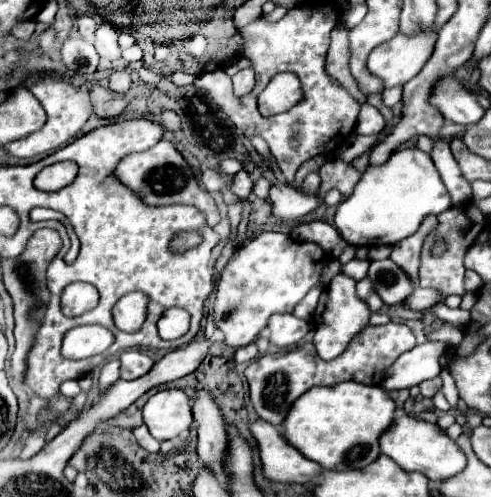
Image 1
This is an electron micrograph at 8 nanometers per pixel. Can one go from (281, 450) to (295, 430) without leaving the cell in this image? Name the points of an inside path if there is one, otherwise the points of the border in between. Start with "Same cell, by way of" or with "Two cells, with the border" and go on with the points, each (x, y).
Two cells, with the border (279, 427), (281, 435), (289, 445), (298, 449), (307, 459), (321, 465), (324, 470)

